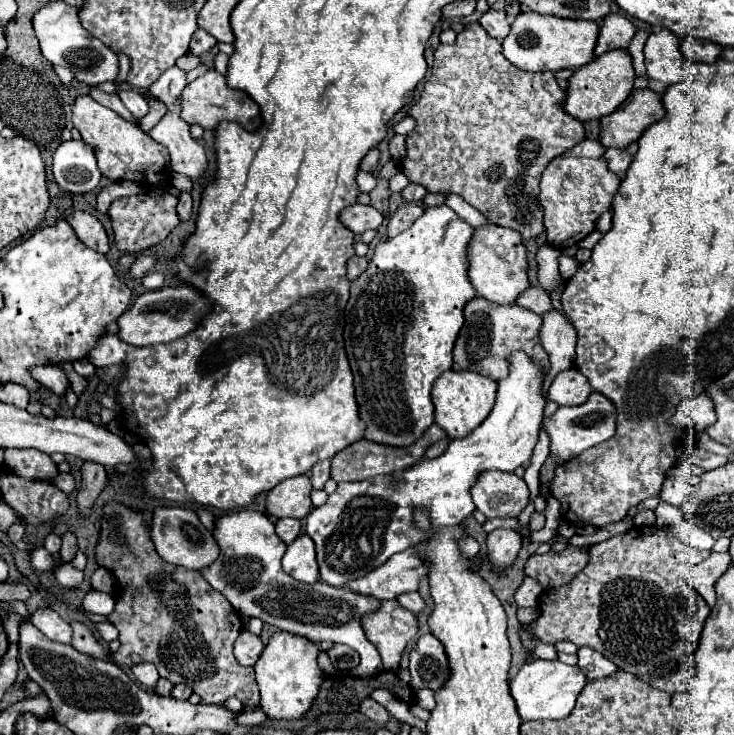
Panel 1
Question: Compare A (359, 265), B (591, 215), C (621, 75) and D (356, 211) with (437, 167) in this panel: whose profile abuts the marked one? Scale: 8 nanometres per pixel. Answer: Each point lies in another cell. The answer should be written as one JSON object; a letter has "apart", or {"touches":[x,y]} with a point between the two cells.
{"A":"apart","B":{"touches":[541,177]},"C":{"touches":[568,112]},"D":"apart"}

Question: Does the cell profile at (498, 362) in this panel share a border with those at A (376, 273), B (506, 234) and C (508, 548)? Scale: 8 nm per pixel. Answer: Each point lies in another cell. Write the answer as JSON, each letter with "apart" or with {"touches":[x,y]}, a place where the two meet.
{"A":{"touches":[460,330]},"B":{"touches":[494,302]},"C":"apart"}

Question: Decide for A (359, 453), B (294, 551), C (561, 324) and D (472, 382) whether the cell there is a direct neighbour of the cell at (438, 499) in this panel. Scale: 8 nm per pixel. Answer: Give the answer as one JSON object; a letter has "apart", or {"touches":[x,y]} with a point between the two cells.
{"A":{"touches":[375,475]},"B":{"touches":[315,554]},"C":{"touches":[542,387]},"D":{"touches":[484,420]}}

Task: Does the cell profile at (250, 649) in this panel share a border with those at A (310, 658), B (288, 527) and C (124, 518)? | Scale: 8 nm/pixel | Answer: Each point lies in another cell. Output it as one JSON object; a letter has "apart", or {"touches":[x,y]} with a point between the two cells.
{"A":{"touches":[258,656]},"B":"apart","C":{"touches":[234,654]}}

